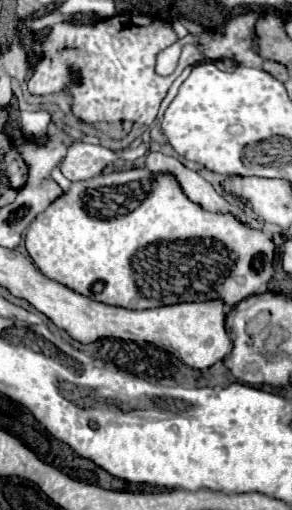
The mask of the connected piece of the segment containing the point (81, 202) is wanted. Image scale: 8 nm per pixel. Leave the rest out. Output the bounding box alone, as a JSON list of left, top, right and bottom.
[25,168,275,310]

